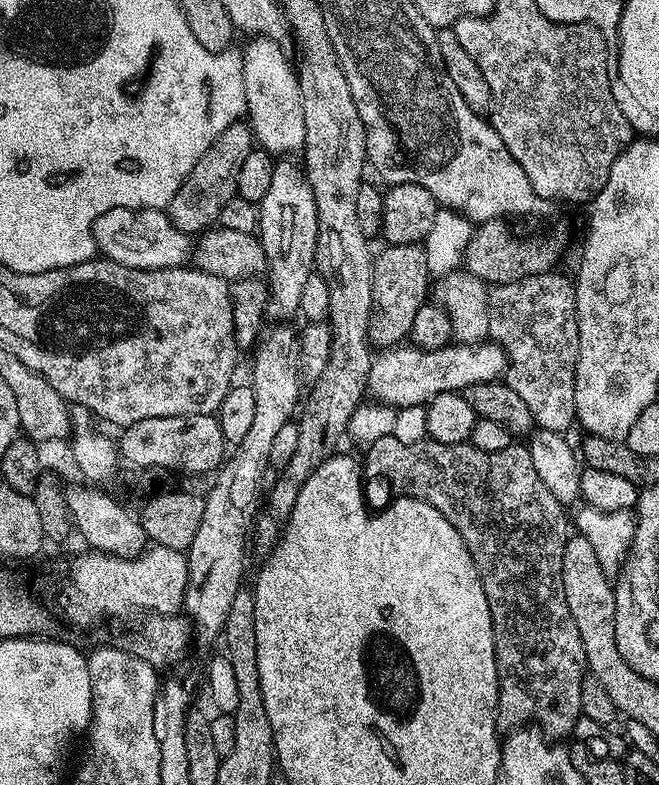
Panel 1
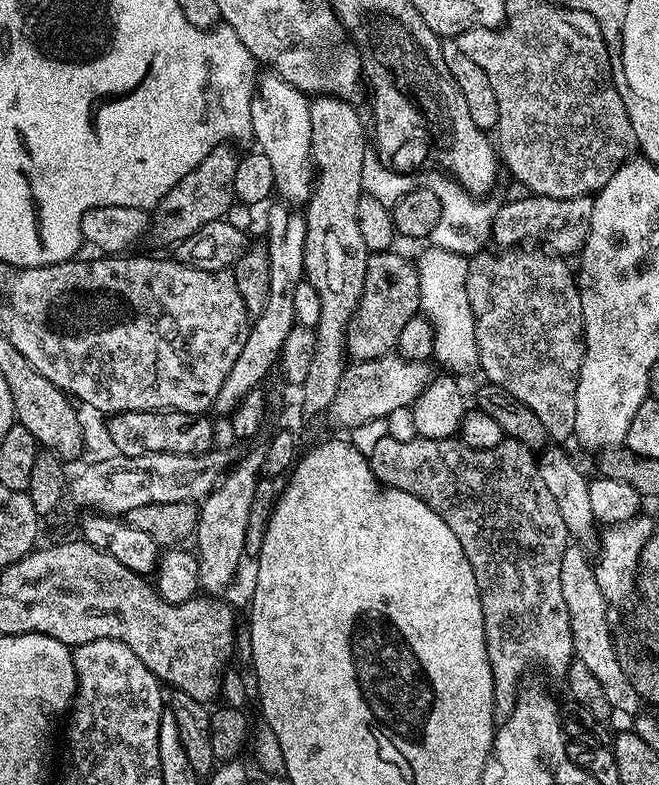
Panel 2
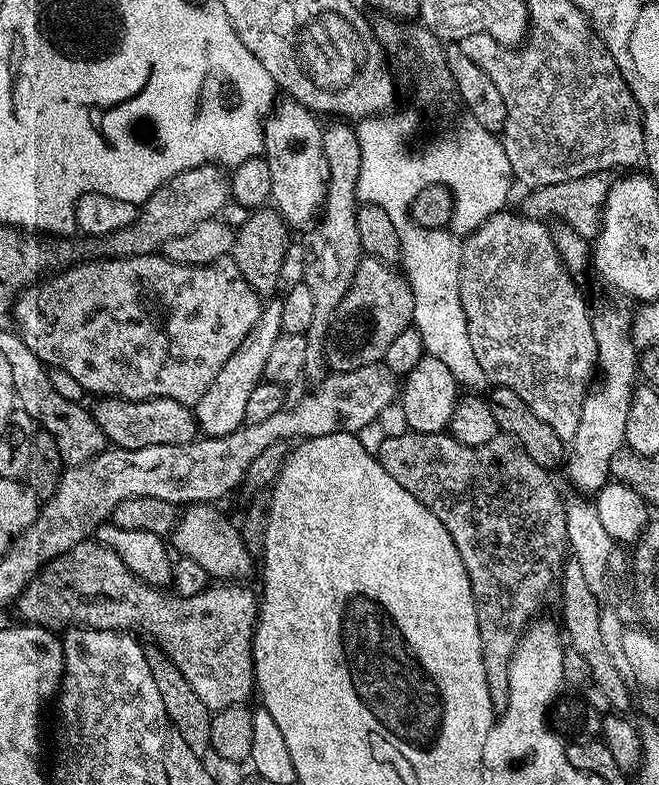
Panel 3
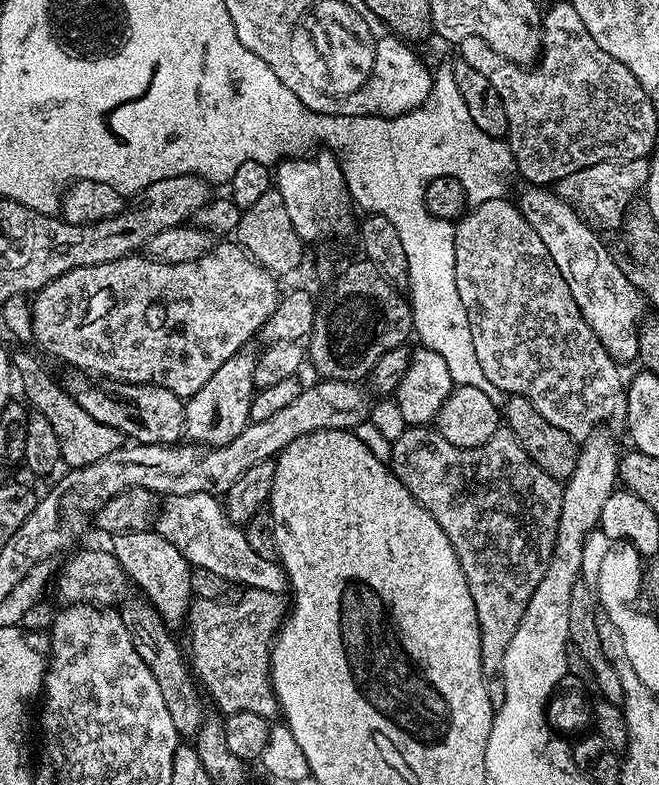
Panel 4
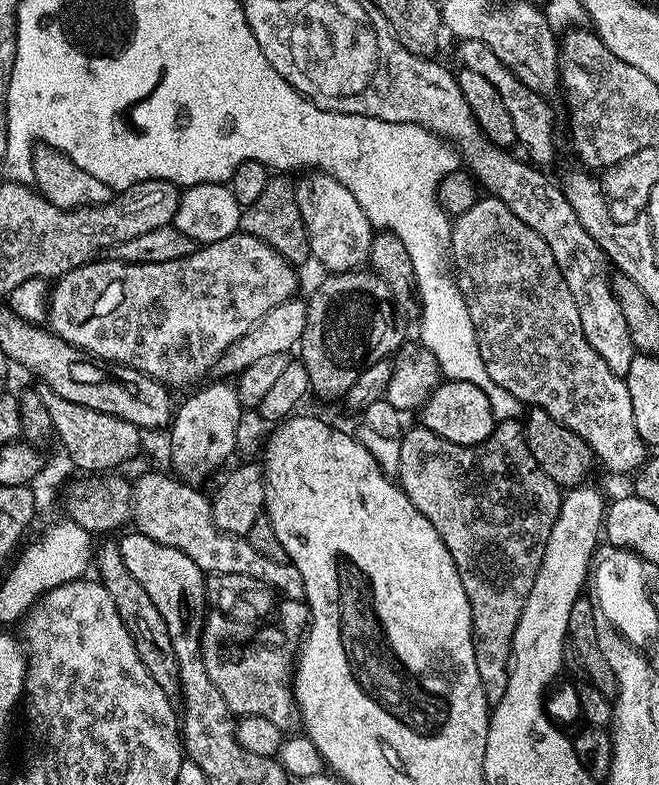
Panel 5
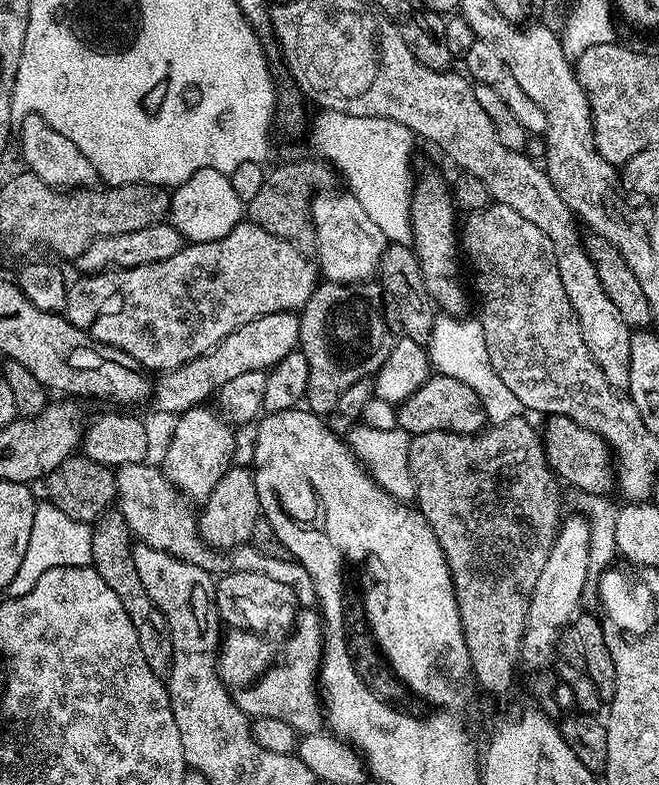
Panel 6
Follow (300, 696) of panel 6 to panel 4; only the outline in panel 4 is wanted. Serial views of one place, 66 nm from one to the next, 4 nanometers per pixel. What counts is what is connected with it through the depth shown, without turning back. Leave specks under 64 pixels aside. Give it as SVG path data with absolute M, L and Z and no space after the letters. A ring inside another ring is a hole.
M247 586L239 589L237 596L229 595L227 598L218 600L201 600L193 599L192 605L188 607L186 613L186 629L188 628L188 644L186 640L186 652L190 657L190 668L194 673L195 679L198 681L199 687L206 693L207 699L217 704L221 708L221 713L229 712L249 712L250 714L258 714L265 718L272 718L280 712L280 703L276 701L276 695L272 689L272 675L270 674L270 666L272 665L272 641L276 639L276 633L280 630L280 625L286 615L286 600L279 596L278 593L272 592L271 587L266 588L249 588Z

